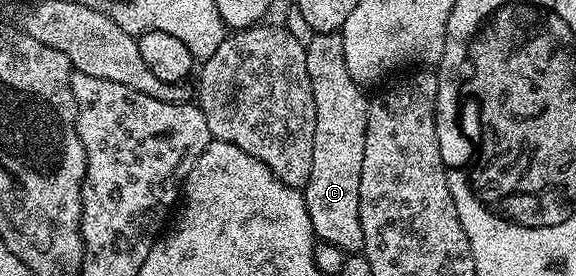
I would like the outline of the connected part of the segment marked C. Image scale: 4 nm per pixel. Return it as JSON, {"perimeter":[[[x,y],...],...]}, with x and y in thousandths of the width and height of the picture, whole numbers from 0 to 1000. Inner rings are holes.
{"perimeter":[[[590,116],[547,120],[531,159],[531,268],[538,268],[538,326],[545,326],[545,399],[549,402],[549,453],[545,457],[545,587],[538,587],[538,645],[526,674],[531,761],[538,775],[542,837],[550,873],[576,880],[592,902],[597,920],[618,920],[630,902],[628,790],[625,786],[625,721],[622,717],[622,674],[628,659],[628,558],[635,543],[635,428],[639,424],[641,351],[632,348],[634,322],[611,279],[608,254],[601,254],[601,181],[597,178],[597,134]]]}

